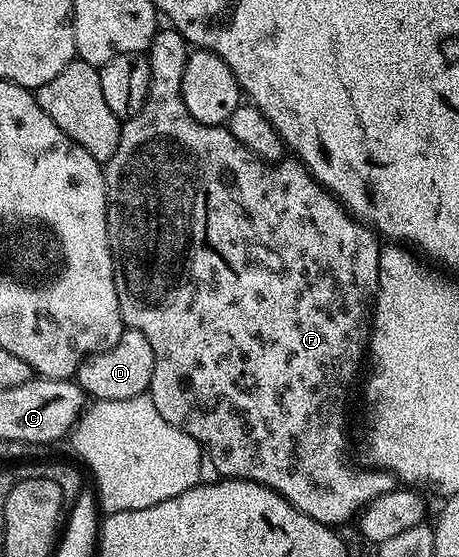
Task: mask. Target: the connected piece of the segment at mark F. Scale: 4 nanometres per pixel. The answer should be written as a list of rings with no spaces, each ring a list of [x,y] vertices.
[[[171,26],[161,27],[154,34],[152,45],[148,47],[146,53],[150,62],[150,90],[146,102],[142,106],[142,110],[138,110],[138,114],[134,114],[130,119],[123,121],[120,130],[120,141],[118,142],[118,150],[114,150],[114,154],[103,165],[104,181],[106,182],[106,190],[108,191],[108,245],[112,251],[112,269],[114,270],[114,286],[118,294],[118,306],[120,307],[120,317],[124,319],[127,327],[134,330],[142,330],[142,334],[146,334],[146,338],[150,342],[150,350],[154,350],[154,374],[152,381],[148,387],[154,406],[158,406],[158,414],[162,414],[162,418],[166,418],[166,422],[170,422],[170,426],[178,426],[178,430],[182,430],[186,434],[190,434],[190,438],[194,438],[204,449],[206,460],[209,465],[212,464],[220,471],[221,477],[229,480],[249,480],[256,485],[266,486],[277,496],[286,498],[286,502],[290,502],[290,506],[294,506],[302,514],[306,514],[310,518],[314,518],[318,522],[329,526],[341,526],[347,520],[355,521],[363,512],[364,507],[370,502],[374,502],[374,498],[382,498],[382,494],[390,494],[390,490],[394,490],[398,486],[398,481],[391,472],[386,472],[371,466],[363,466],[352,464],[352,460],[348,457],[348,391],[352,388],[352,383],[356,380],[356,371],[360,368],[360,359],[365,359],[366,349],[370,343],[370,333],[372,331],[372,313],[374,311],[374,301],[376,299],[376,287],[378,287],[378,266],[380,265],[380,249],[381,241],[378,239],[377,233],[373,232],[366,224],[361,224],[356,217],[350,215],[344,205],[340,203],[336,197],[331,196],[319,184],[313,176],[308,173],[308,169],[295,158],[285,158],[276,163],[268,163],[255,156],[250,150],[246,150],[246,146],[242,146],[242,142],[238,142],[238,138],[234,138],[234,134],[228,131],[227,127],[218,124],[203,124],[193,118],[186,110],[186,102],[182,102],[182,70],[188,61],[190,45],[187,40],[182,38],[182,34]]]

